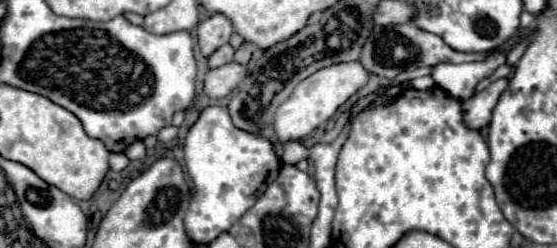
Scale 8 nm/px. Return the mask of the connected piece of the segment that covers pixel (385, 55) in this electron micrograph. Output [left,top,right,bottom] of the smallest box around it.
[360,22,492,78]

